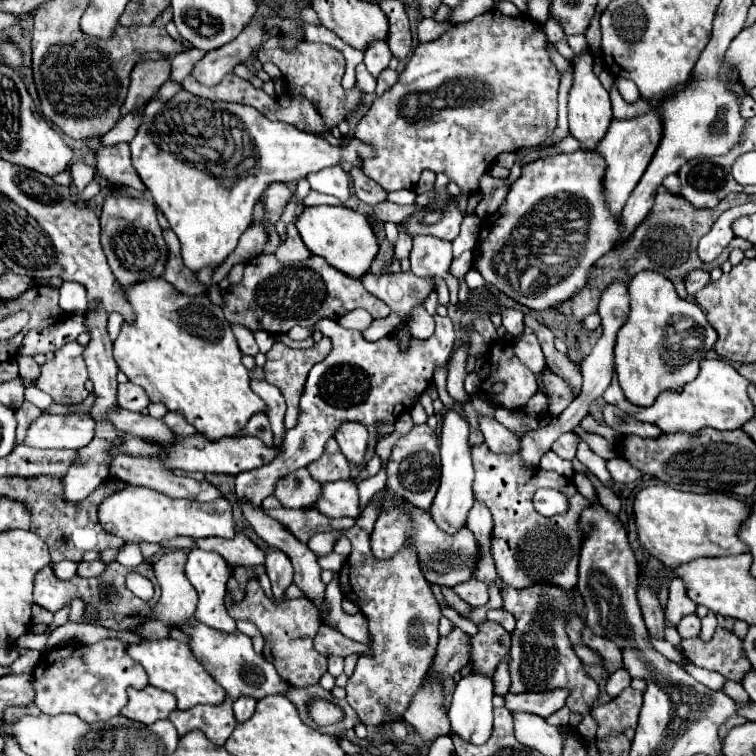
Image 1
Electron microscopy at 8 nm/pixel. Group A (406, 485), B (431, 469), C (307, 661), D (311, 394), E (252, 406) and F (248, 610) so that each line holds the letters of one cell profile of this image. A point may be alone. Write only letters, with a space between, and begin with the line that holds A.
A B
C F
D
E

